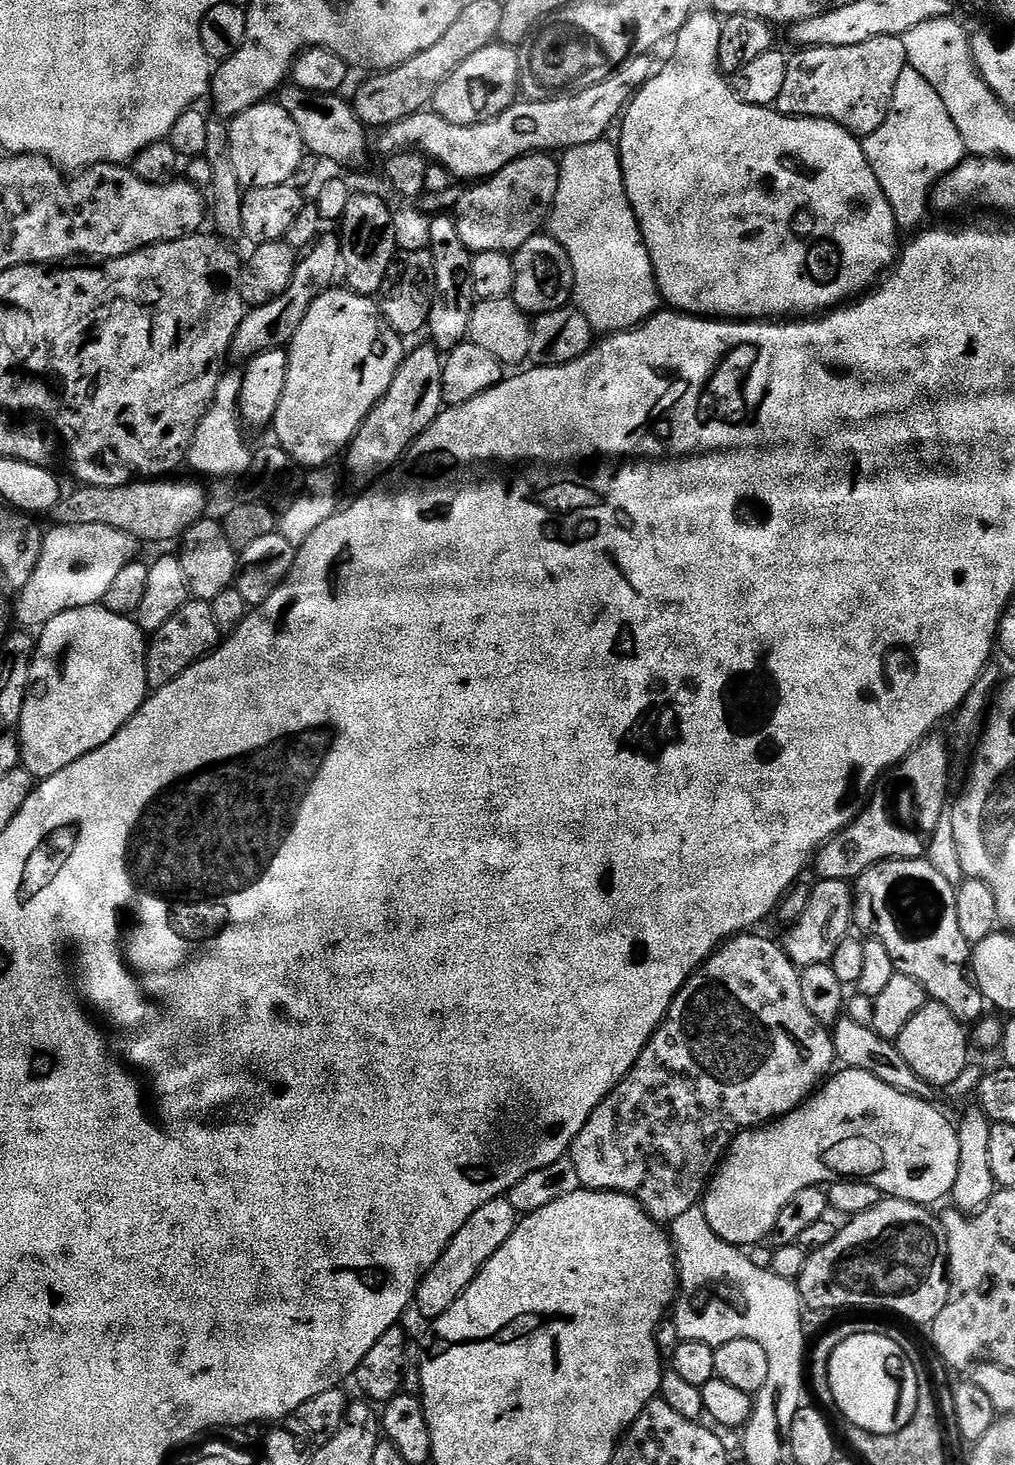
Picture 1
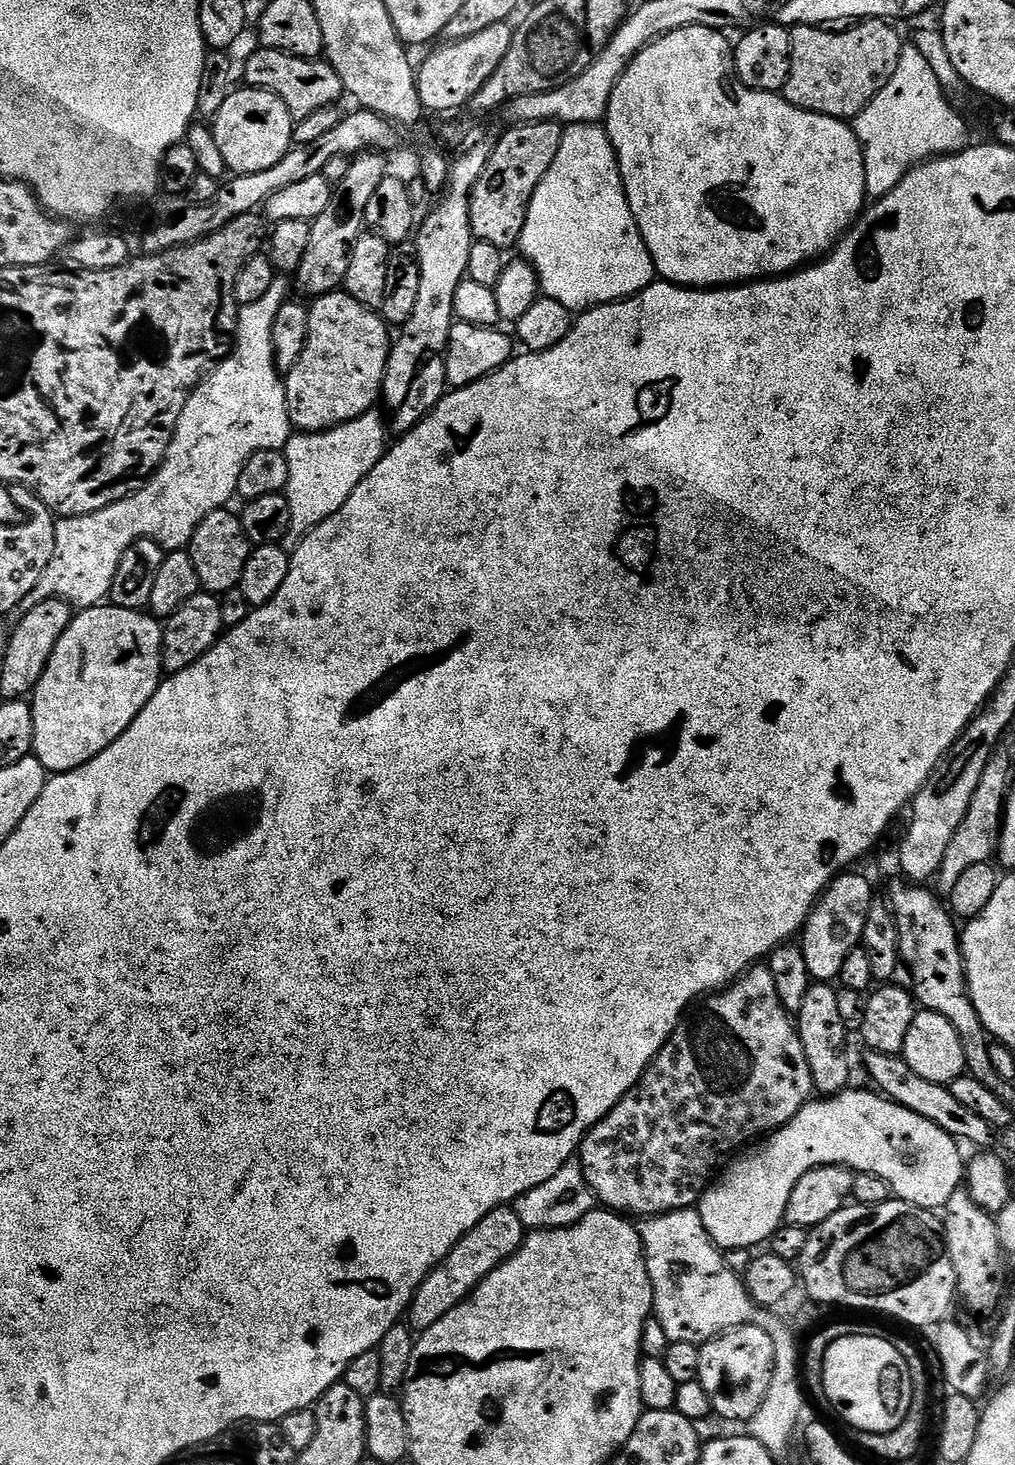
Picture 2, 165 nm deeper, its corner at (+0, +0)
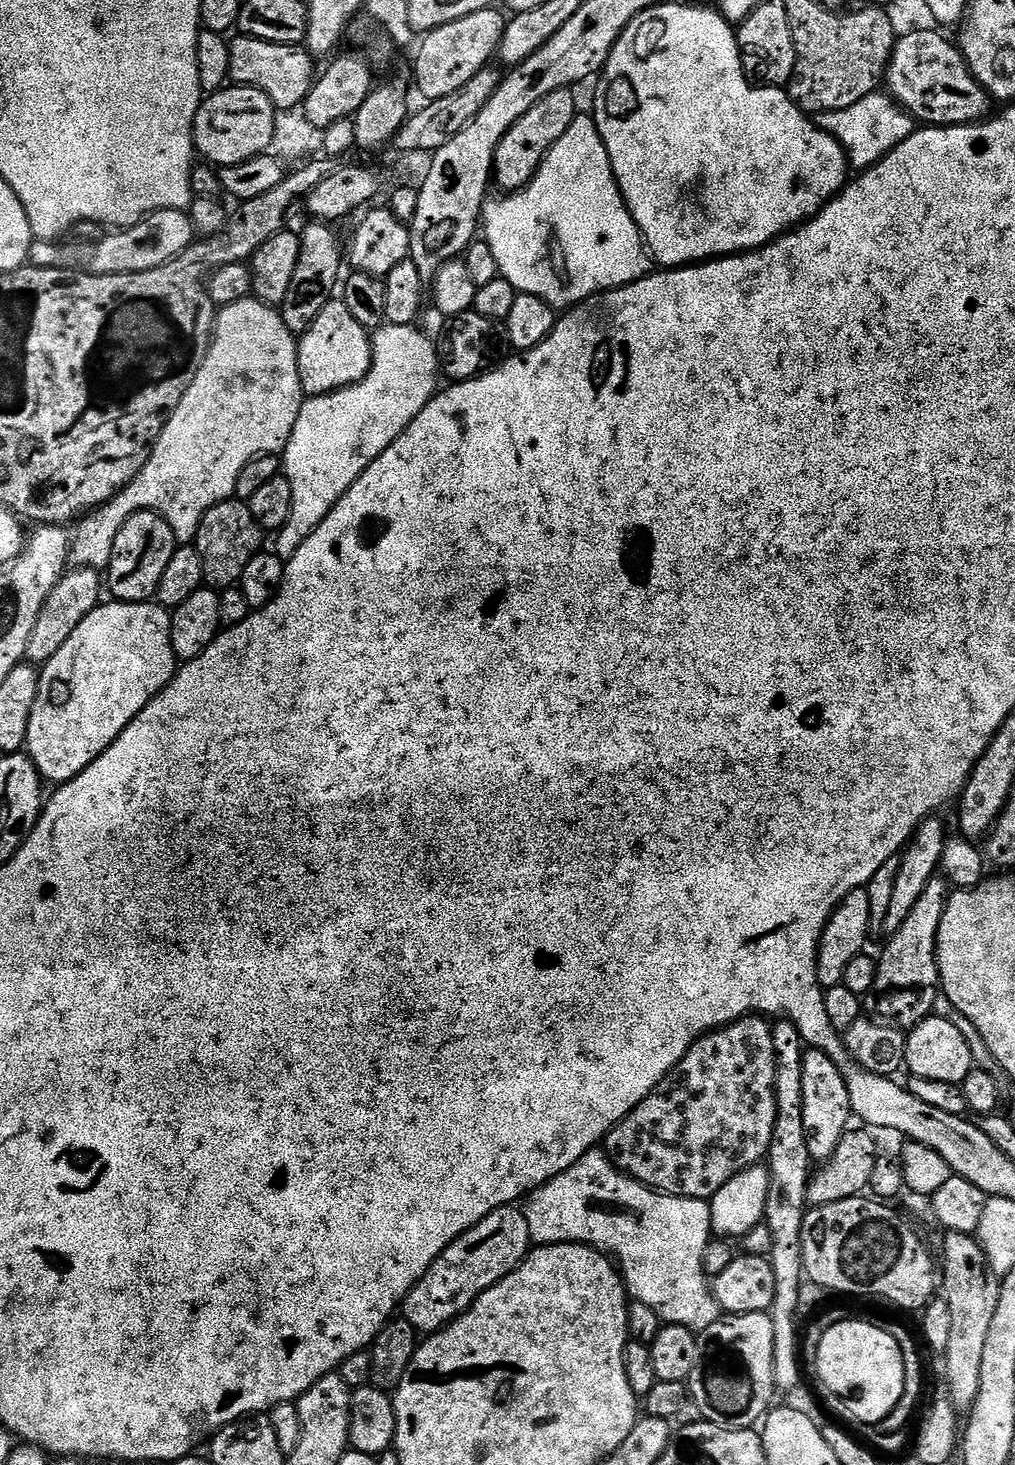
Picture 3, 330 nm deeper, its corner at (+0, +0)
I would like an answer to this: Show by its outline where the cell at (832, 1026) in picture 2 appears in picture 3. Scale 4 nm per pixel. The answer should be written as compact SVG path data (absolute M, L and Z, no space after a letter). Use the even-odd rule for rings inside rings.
M805 1051L802 1062L802 1126L806 1126L806 1146L810 1150L813 1162L829 1160L838 1150L838 1142L849 1131L853 1123L850 1106L850 1090L846 1090L846 1082L834 1066L834 1062L825 1052Z

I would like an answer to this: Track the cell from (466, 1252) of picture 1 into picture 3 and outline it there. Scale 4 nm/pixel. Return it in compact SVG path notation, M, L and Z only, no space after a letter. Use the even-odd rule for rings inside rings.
M519 1207L499 1208L490 1214L486 1214L486 1218L482 1218L482 1222L478 1222L470 1230L466 1230L466 1234L459 1236L428 1267L424 1277L409 1290L408 1297L405 1298L402 1305L403 1319L408 1320L410 1326L414 1326L417 1333L420 1334L435 1334L440 1329L448 1327L452 1321L458 1319L464 1312L467 1312L478 1297L486 1290L490 1290L490 1286L494 1286L499 1280L506 1278L506 1274L513 1272L528 1257L532 1247L530 1226L526 1226L526 1218Z

